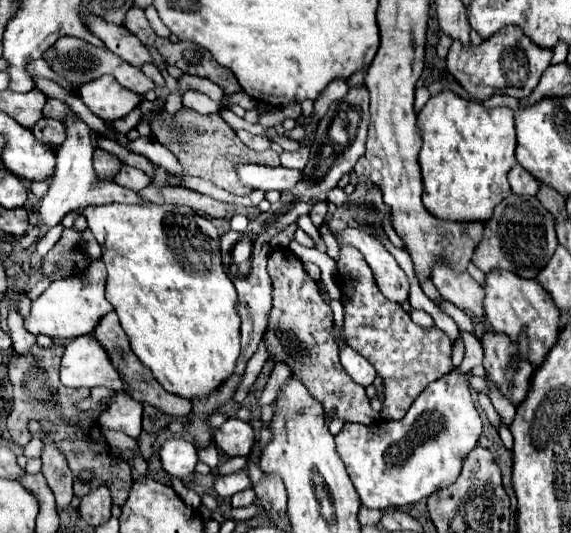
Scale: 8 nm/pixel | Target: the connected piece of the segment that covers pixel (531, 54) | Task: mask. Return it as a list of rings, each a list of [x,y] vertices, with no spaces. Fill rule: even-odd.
[[[505,26],[479,46],[463,46],[455,40],[447,54],[447,70],[475,98],[487,100],[495,94],[507,94],[517,100],[527,98],[539,84],[541,74],[549,68],[553,52],[537,46],[519,26]]]

